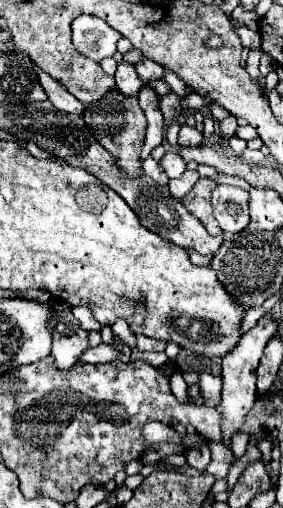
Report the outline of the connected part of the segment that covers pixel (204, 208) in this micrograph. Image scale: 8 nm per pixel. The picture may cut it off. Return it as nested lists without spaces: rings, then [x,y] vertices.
[[[199,177],[199,181],[193,185],[193,189],[181,199],[181,203],[185,205],[185,209],[195,215],[203,225],[205,229],[211,233],[211,235],[219,235],[221,233],[221,227],[219,223],[215,221],[215,217],[211,215],[211,203],[209,203],[209,195],[215,187],[215,181],[207,179],[207,177]]]

